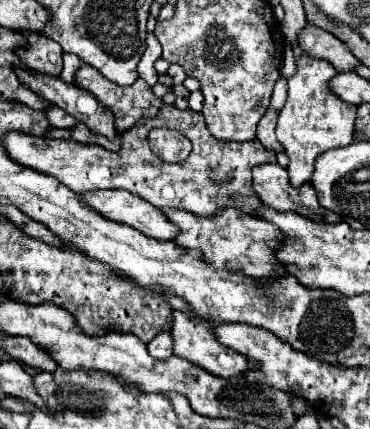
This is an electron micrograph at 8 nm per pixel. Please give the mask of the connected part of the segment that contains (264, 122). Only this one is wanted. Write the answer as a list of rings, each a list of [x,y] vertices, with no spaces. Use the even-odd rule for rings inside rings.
[[[269,109],[265,113],[265,117],[261,117],[259,125],[257,125],[257,139],[267,147],[267,149],[273,149],[273,151],[283,151],[281,143],[277,141],[275,137],[275,121],[277,121],[277,111]]]

